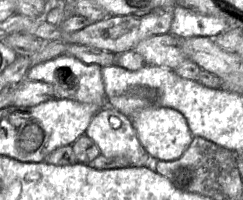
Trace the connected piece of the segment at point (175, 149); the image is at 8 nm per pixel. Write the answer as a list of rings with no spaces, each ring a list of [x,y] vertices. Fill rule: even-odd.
[[[151,106],[130,119],[141,145],[154,161],[180,158],[194,137],[184,115],[173,108]]]

